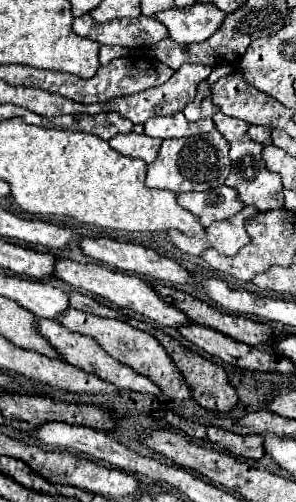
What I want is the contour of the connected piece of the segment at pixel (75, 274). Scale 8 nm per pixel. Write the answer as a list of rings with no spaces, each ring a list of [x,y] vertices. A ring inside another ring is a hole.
[[[59,258],[57,264],[55,264],[55,276],[61,278],[63,282],[75,286],[75,288],[81,288],[81,290],[87,290],[91,294],[97,294],[99,298],[105,298],[109,302],[113,302],[115,306],[121,306],[121,308],[131,308],[133,312],[137,314],[143,314],[147,316],[149,320],[161,324],[161,326],[173,326],[173,328],[179,328],[179,326],[185,326],[185,324],[191,324],[191,320],[187,320],[187,316],[183,316],[179,310],[173,308],[173,304],[167,304],[157,292],[155,288],[137,278],[137,276],[129,276],[129,274],[121,274],[121,272],[115,272],[115,270],[109,270],[105,266],[97,266],[97,264],[79,264],[79,262],[73,262],[73,260],[63,260]]]

